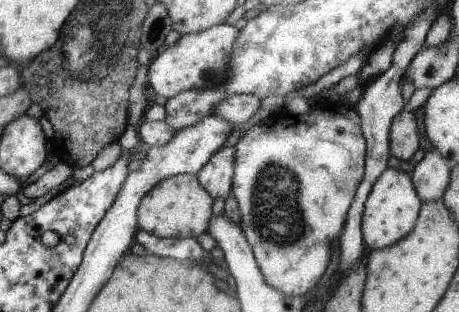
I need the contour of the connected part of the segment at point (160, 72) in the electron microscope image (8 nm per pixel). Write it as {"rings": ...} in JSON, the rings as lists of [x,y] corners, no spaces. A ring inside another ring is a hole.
{"rings":[[[227,24],[211,26],[199,33],[181,35],[173,45],[152,55],[146,67],[148,86],[157,96],[166,100],[189,89],[205,91],[217,85],[221,87],[221,83],[225,83],[229,75],[229,55],[233,57],[233,41],[238,35],[239,30]]]}

